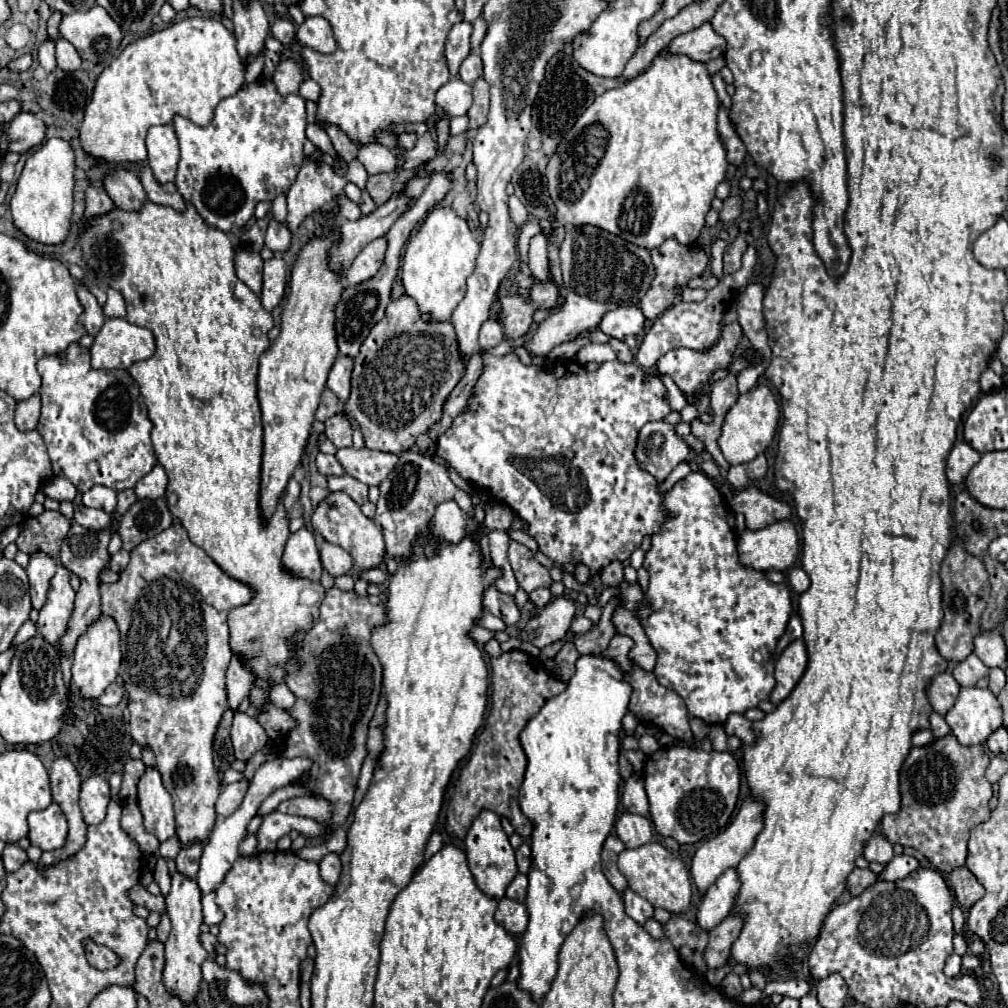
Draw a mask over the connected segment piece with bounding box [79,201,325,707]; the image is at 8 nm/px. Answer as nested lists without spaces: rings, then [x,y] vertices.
[[[145,201],[141,211],[123,211],[123,209],[115,207],[113,211],[105,213],[103,217],[91,217],[87,223],[81,223],[79,227],[81,227],[79,247],[81,247],[81,253],[83,253],[85,269],[91,271],[101,285],[107,285],[107,287],[113,287],[113,289],[121,291],[121,295],[127,303],[127,319],[135,325],[149,327],[155,335],[157,351],[153,353],[153,357],[133,363],[129,367],[129,373],[141,387],[141,395],[143,395],[147,411],[149,411],[149,421],[153,423],[153,429],[151,429],[153,449],[155,449],[155,455],[157,455],[159,463],[165,467],[165,471],[169,475],[169,485],[167,485],[165,499],[167,499],[167,505],[171,509],[171,515],[175,519],[179,519],[179,523],[187,529],[189,539],[195,545],[199,545],[221,569],[225,569],[231,577],[235,577],[239,581],[245,581],[247,585],[251,585],[255,589],[255,597],[247,605],[235,607],[229,613],[229,629],[231,629],[231,649],[235,653],[243,655],[249,669],[257,675],[255,689],[251,691],[249,697],[251,697],[251,701],[257,703],[257,707],[263,707],[267,703],[267,683],[269,681],[271,683],[283,681],[285,671],[283,671],[281,665],[287,663],[293,657],[293,651],[285,645],[285,637],[293,635],[299,641],[301,635],[307,629],[311,629],[311,625],[315,625],[315,621],[319,619],[319,603],[315,603],[315,605],[301,603],[301,593],[305,589],[313,589],[313,591],[319,593],[321,599],[325,595],[325,589],[319,583],[313,583],[309,579],[297,579],[297,577],[293,577],[293,575],[289,575],[281,569],[281,555],[283,555],[283,549],[285,549],[285,543],[287,543],[287,537],[289,537],[289,521],[285,519],[283,503],[279,503],[271,521],[265,523],[259,515],[259,475],[261,475],[261,451],[263,451],[263,427],[261,427],[261,409],[259,409],[259,401],[257,401],[257,361],[259,361],[259,355],[265,349],[269,349],[269,345],[271,345],[269,339],[267,339],[267,333],[273,327],[273,317],[271,317],[269,311],[265,311],[261,307],[259,297],[243,281],[239,281],[239,277],[235,275],[235,265],[233,265],[235,249],[233,249],[229,237],[219,229],[207,227],[205,221],[197,215],[197,211],[191,203],[187,203],[185,211],[175,211],[171,207],[157,205],[157,203],[151,203],[151,201]]]

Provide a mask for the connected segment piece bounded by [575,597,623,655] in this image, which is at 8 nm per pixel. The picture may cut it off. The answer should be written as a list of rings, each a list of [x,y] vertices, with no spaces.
[[[611,597],[609,603],[605,605],[603,615],[601,615],[601,621],[595,625],[595,629],[591,629],[591,631],[585,633],[585,635],[575,637],[575,645],[577,645],[577,649],[579,649],[583,655],[587,655],[587,653],[597,653],[597,655],[599,655],[599,653],[603,653],[603,651],[607,649],[609,641],[611,641],[613,635],[615,635],[615,627],[613,627],[613,623],[611,623],[611,615],[613,615],[615,607],[621,605],[621,603],[623,603],[623,599]]]

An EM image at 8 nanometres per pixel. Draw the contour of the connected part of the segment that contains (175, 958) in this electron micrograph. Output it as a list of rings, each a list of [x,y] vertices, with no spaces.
[[[175,873],[171,879],[171,893],[167,895],[167,915],[171,917],[171,933],[165,943],[165,969],[163,969],[163,985],[169,993],[177,995],[185,1005],[195,1003],[201,983],[201,965],[207,959],[207,951],[199,943],[199,927],[203,923],[201,913],[201,891],[195,879],[187,879],[181,873]]]

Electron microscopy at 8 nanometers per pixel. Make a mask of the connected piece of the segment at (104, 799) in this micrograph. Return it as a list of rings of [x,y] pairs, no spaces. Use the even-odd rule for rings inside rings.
[[[91,775],[81,783],[79,807],[83,813],[83,821],[87,825],[99,825],[103,821],[109,797],[109,783],[99,775]]]

